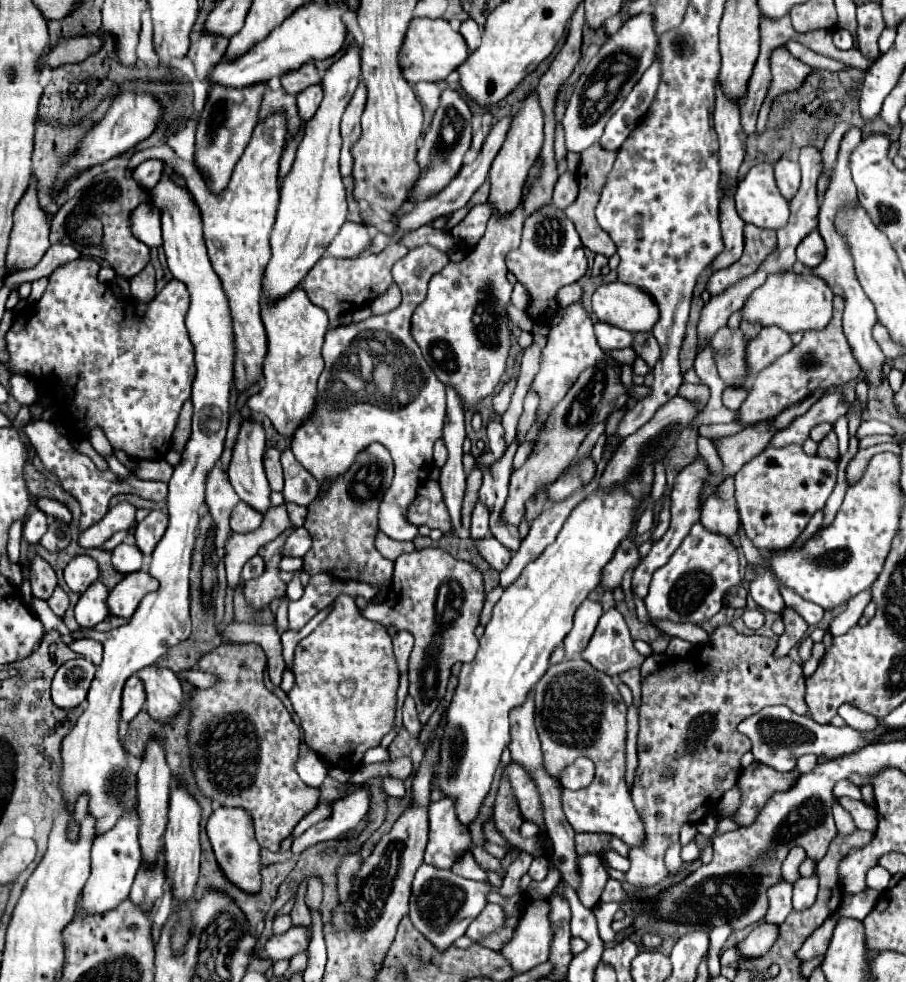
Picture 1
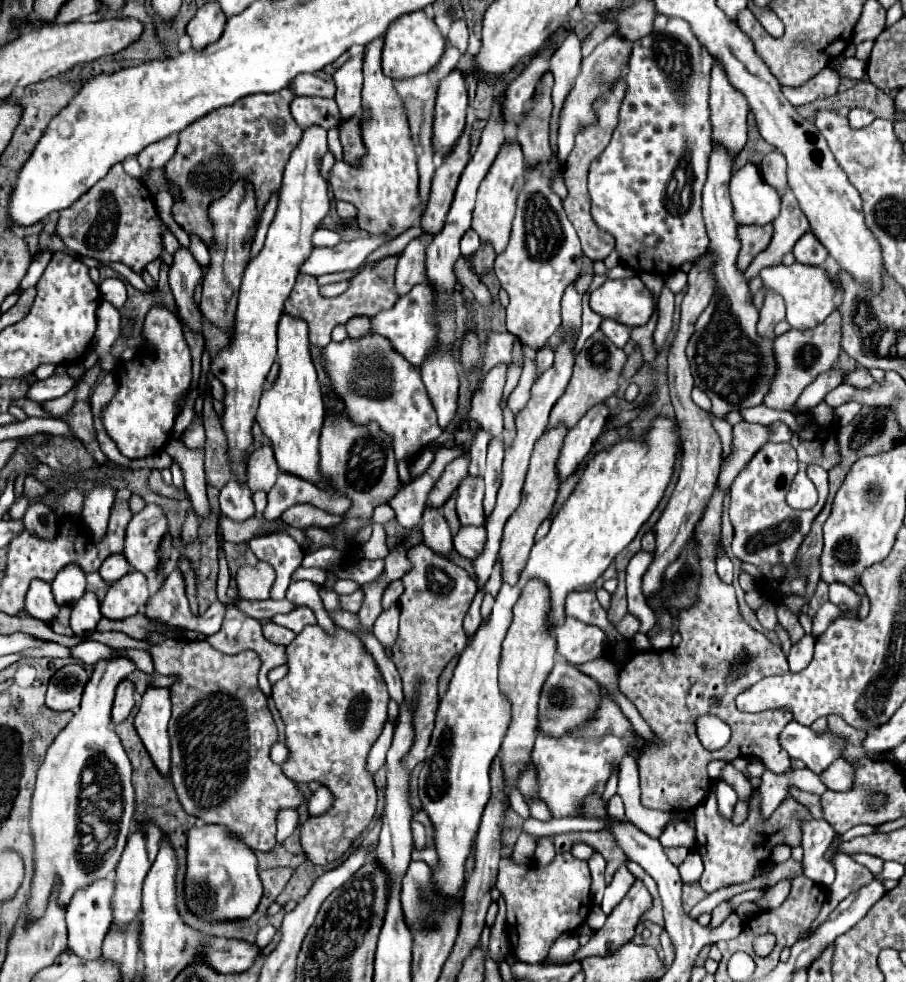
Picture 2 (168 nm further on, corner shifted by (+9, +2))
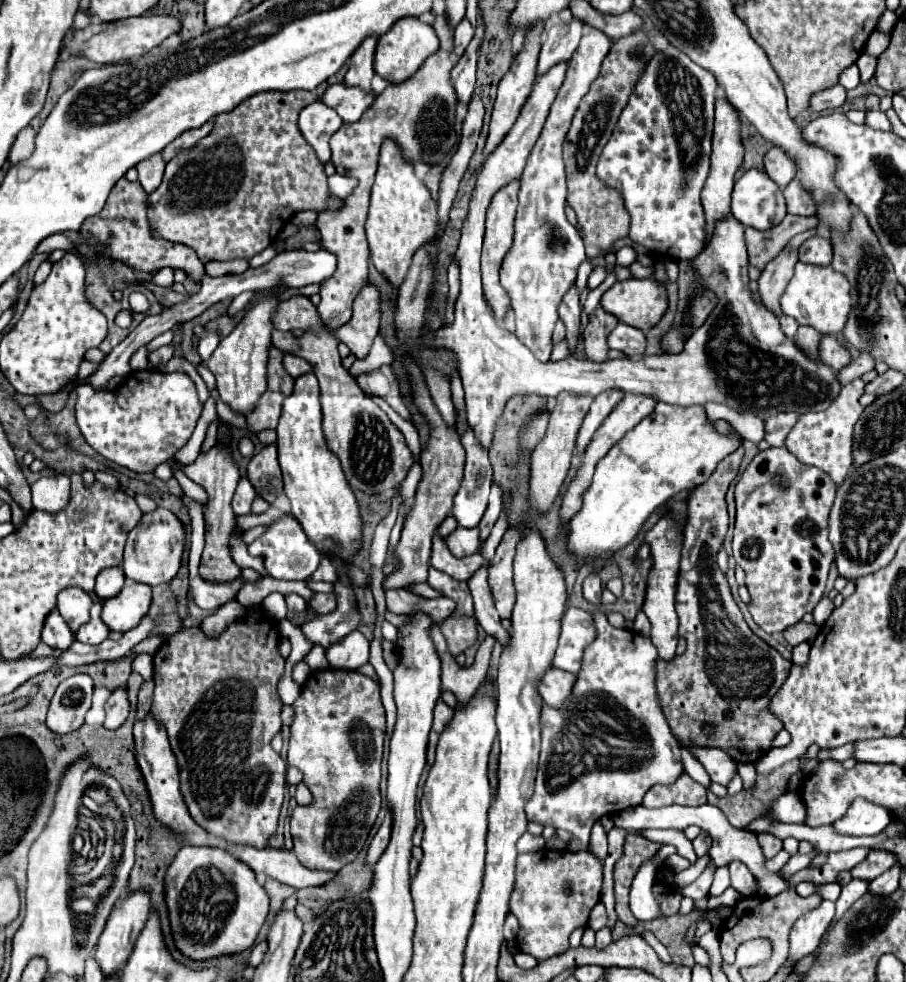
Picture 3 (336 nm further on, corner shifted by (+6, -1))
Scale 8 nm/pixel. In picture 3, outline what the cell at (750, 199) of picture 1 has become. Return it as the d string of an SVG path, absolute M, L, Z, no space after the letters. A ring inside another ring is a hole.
M760 169L746 171L732 191L732 215L746 227L770 229L786 215L782 189Z

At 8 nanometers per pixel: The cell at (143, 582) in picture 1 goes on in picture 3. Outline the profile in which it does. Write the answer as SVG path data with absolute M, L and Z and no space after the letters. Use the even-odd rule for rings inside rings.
M128 581L116 597L104 601L102 619L112 631L126 633L128 629L140 623L144 613L148 613L150 603L152 603L152 587Z

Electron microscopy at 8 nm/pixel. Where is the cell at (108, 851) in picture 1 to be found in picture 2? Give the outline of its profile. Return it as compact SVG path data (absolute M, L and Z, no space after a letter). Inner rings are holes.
M109 876L105 880L97 880L91 886L79 890L67 908L67 930L69 930L67 950L71 950L73 954L77 954L83 960L97 960L101 956L101 944L111 926L109 902L111 902L113 890L115 890L113 876Z

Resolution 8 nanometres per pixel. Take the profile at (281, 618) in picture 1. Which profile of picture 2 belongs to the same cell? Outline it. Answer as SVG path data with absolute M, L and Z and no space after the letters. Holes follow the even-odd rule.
M273 532L269 536L253 538L249 540L249 548L257 560L273 566L277 578L271 588L271 598L283 600L287 586L291 584L291 574L301 566L305 550L287 532Z

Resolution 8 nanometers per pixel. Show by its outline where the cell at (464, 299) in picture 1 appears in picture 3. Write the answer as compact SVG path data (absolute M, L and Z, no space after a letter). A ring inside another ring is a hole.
M382 333L376 335L372 347L370 347L370 353L364 357L364 359L356 359L352 369L350 369L350 375L360 375L364 371L374 371L376 367L382 367L384 363L392 363L394 361L394 353L392 349L388 347L386 339Z

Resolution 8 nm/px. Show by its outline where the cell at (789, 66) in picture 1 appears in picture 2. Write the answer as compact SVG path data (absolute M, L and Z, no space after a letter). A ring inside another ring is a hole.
M823 68L823 72L819 72L815 78L805 82L805 86L783 88L783 94L793 106L803 106L807 102L815 102L817 98L835 96L839 90L839 84L841 84L841 76L831 68Z

